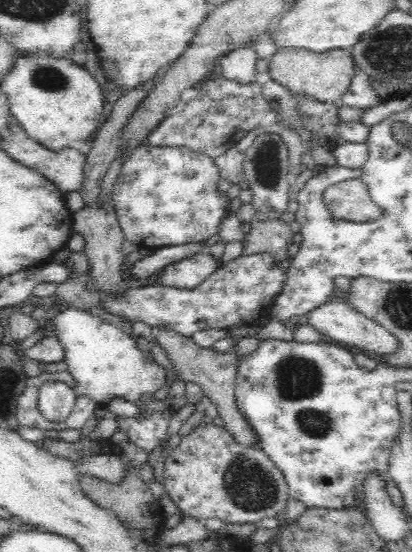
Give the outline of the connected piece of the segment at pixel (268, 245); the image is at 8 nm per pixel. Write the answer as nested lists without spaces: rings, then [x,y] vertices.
[[[253,217],[250,222],[250,232],[242,241],[244,250],[242,255],[255,253],[269,253],[275,261],[282,261],[286,257],[287,248],[292,243],[293,231],[289,223],[280,218],[259,221]]]

